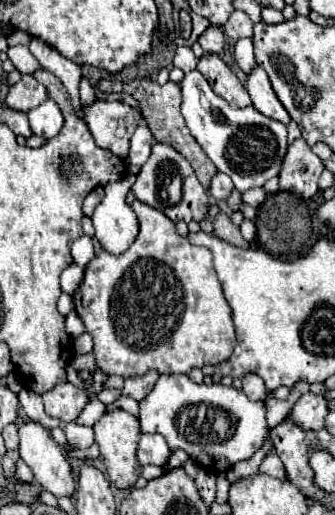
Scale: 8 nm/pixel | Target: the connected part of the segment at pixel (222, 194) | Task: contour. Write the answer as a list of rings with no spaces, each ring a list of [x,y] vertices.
[[[218,172],[218,174],[210,180],[210,188],[208,188],[208,192],[210,192],[210,196],[214,196],[216,200],[226,200],[226,198],[230,196],[232,188],[234,188],[234,184],[232,184],[230,176]]]

